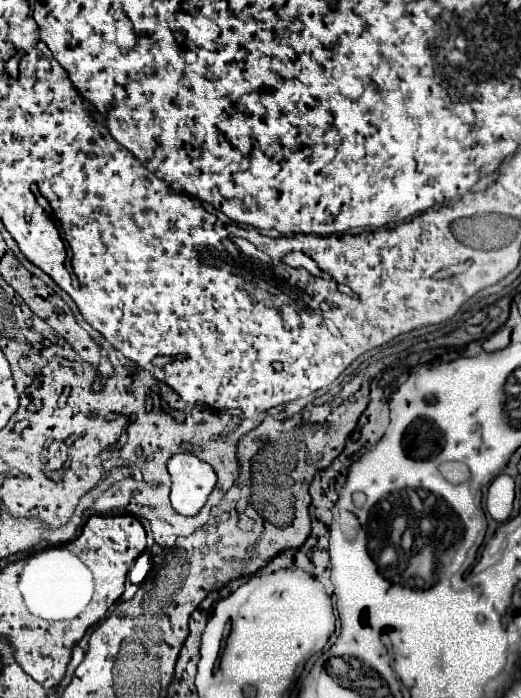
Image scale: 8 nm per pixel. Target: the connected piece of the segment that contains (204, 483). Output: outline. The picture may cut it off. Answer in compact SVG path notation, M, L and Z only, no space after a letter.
M176 454L168 462L168 472L172 476L172 492L170 502L172 508L182 516L194 516L200 512L200 508L206 504L210 492L216 486L216 472L210 464L206 464L200 458L190 458L190 454Z

